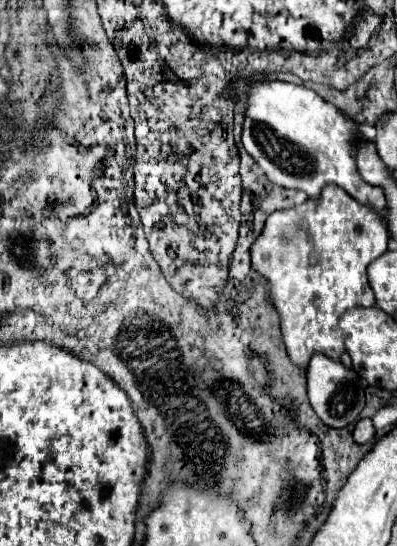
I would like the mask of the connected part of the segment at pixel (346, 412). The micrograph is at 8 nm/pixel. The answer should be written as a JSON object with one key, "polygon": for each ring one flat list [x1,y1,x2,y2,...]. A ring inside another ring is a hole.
{"polygon":[[313,354,307,368,307,394,309,394,309,402,315,410,315,414,333,428,345,428,349,424,353,424,359,418,359,412,365,406,365,394,363,394,363,386,361,386,361,378,357,376,357,372,353,368,343,366,339,360,331,360,325,354]]}

